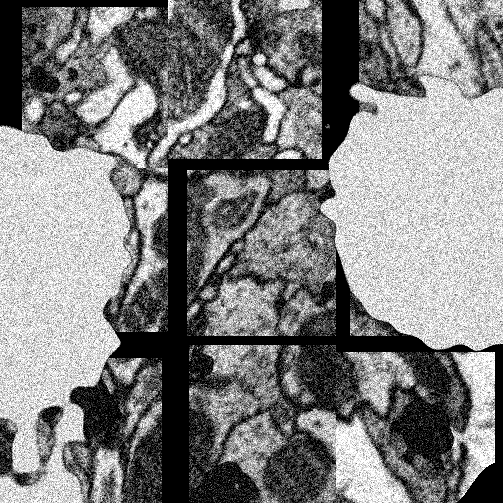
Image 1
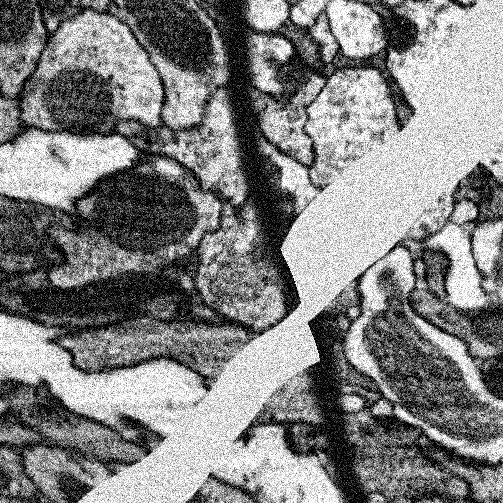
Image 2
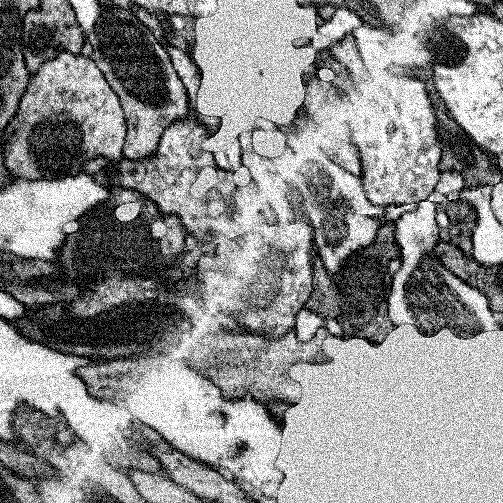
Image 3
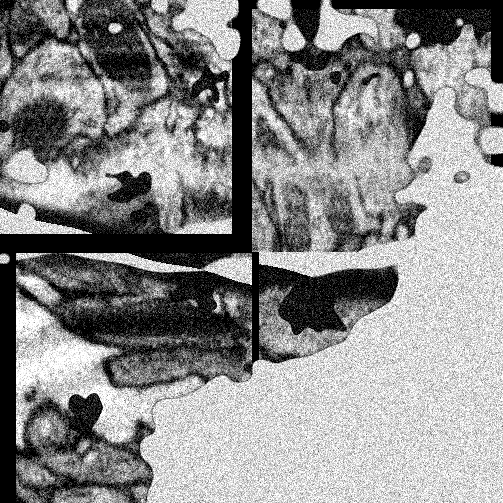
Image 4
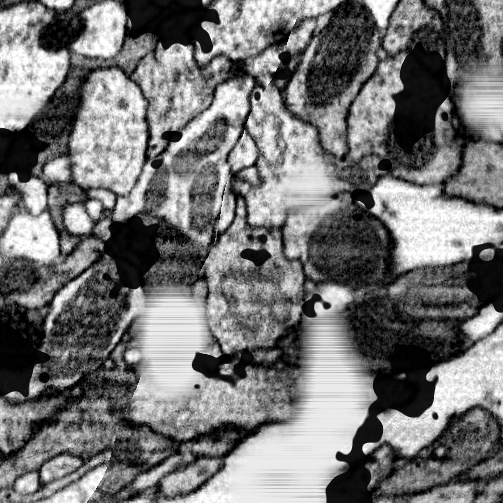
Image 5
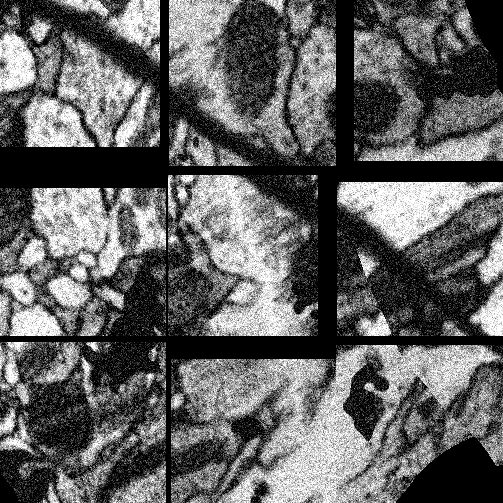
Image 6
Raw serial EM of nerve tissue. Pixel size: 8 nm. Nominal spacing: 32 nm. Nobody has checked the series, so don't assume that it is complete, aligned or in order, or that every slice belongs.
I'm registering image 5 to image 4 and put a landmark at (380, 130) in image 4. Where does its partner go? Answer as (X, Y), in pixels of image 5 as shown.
(99, 117)

